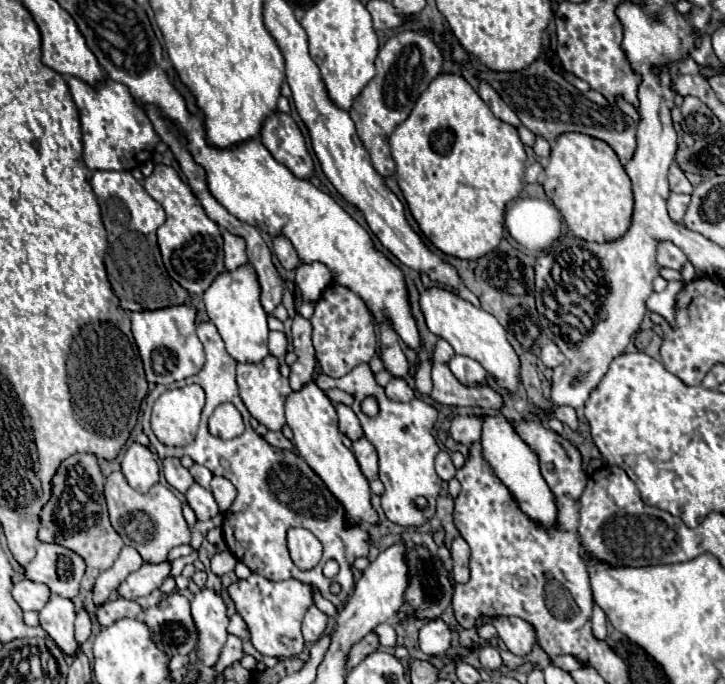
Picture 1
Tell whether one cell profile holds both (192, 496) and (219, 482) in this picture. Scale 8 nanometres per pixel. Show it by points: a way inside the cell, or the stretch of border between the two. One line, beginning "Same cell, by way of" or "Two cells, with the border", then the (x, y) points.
Two cells, with the border (209, 488), (209, 490), (213, 493), (216, 503), (218, 504), (219, 510), (221, 511), (221, 515)

